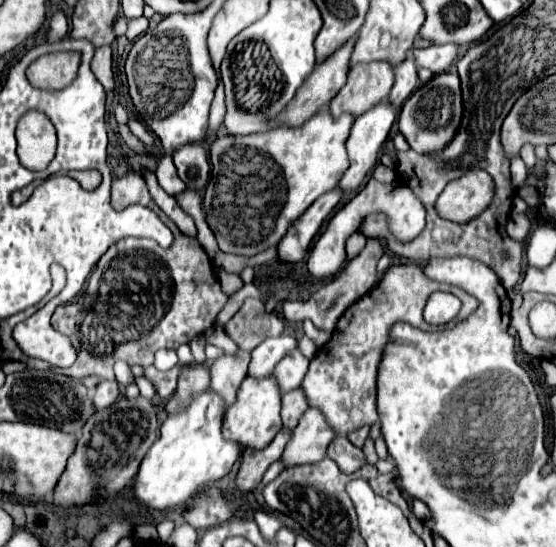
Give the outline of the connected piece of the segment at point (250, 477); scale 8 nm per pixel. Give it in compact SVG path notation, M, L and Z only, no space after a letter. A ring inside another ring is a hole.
M281 429L265 449L247 449L243 453L243 463L237 475L237 487L241 491L251 491L261 483L267 467L283 455L283 449L289 437L291 437L291 431Z

